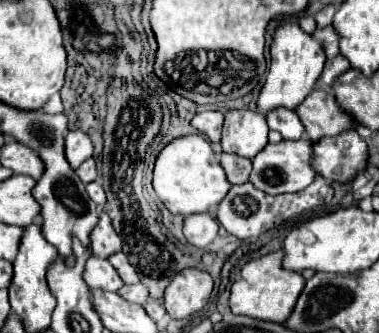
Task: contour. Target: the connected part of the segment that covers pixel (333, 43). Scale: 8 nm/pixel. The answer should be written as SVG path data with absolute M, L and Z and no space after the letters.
M327 26L327 28L323 28L323 30L315 30L311 36L313 36L317 42L321 42L327 58L335 58L335 54L339 54L339 36L337 36L337 32L333 30L333 26Z

